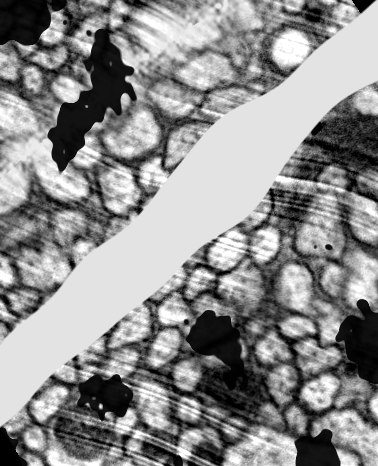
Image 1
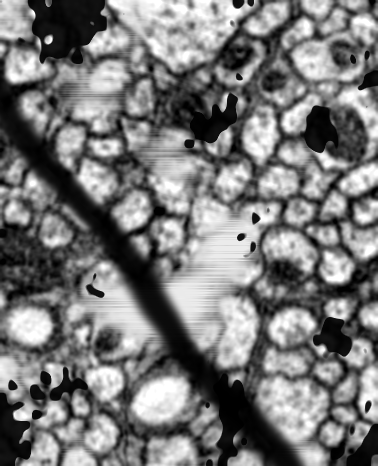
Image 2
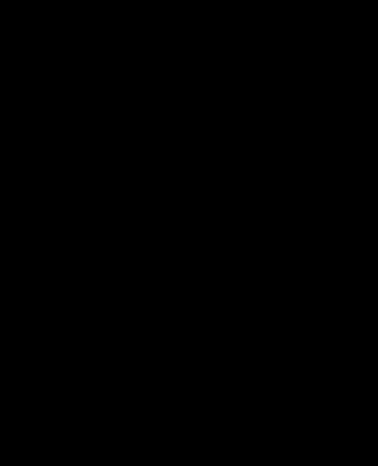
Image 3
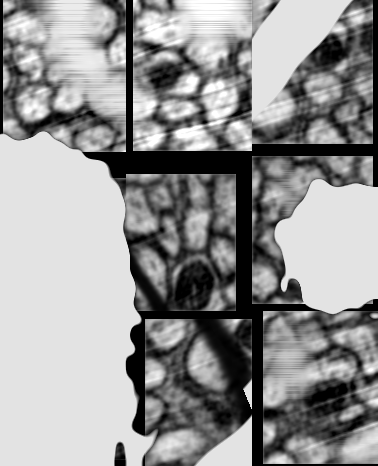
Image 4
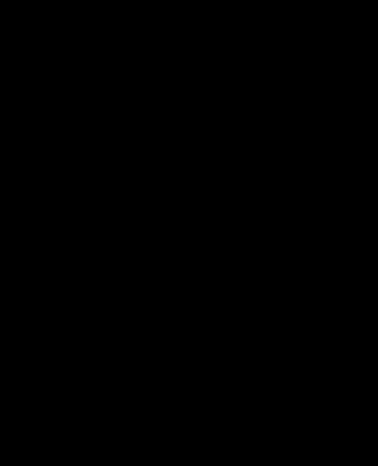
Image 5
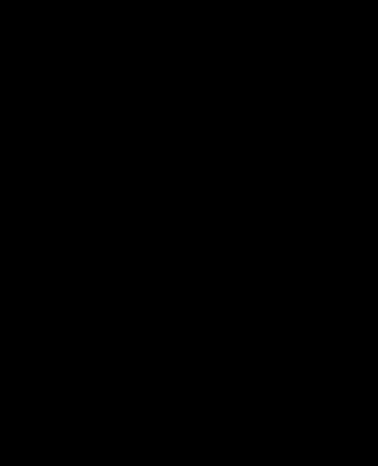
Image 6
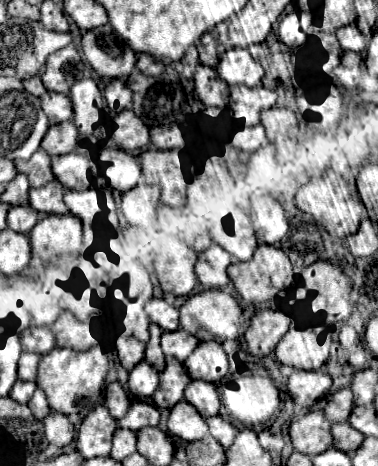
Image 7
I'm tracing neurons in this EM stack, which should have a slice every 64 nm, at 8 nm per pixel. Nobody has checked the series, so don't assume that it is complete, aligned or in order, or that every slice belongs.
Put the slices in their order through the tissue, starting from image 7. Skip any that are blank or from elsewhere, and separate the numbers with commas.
7, 1, 2, 4

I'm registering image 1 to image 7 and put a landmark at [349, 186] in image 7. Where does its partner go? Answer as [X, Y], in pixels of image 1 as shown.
[346, 235]

